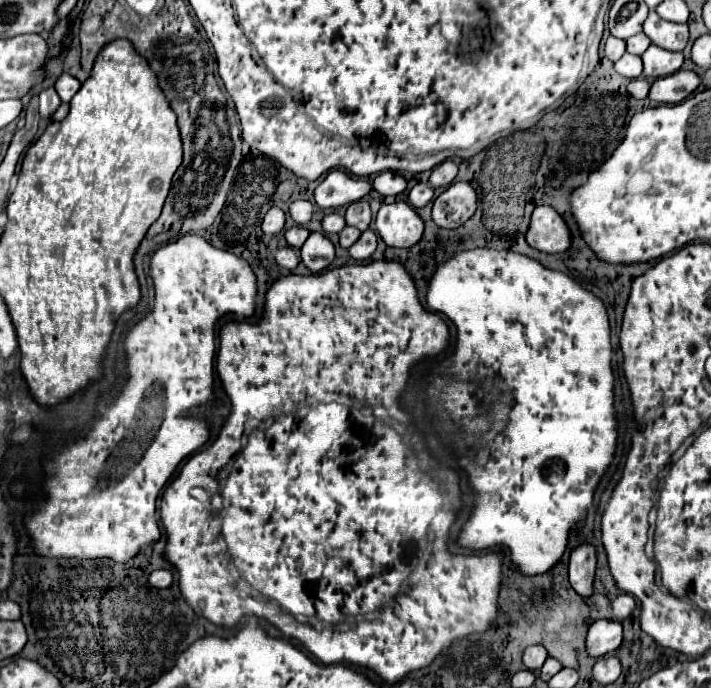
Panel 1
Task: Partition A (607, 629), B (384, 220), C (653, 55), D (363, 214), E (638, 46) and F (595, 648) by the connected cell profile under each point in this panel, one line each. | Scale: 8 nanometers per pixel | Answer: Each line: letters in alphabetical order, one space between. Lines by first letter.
A F
B
C
D
E

